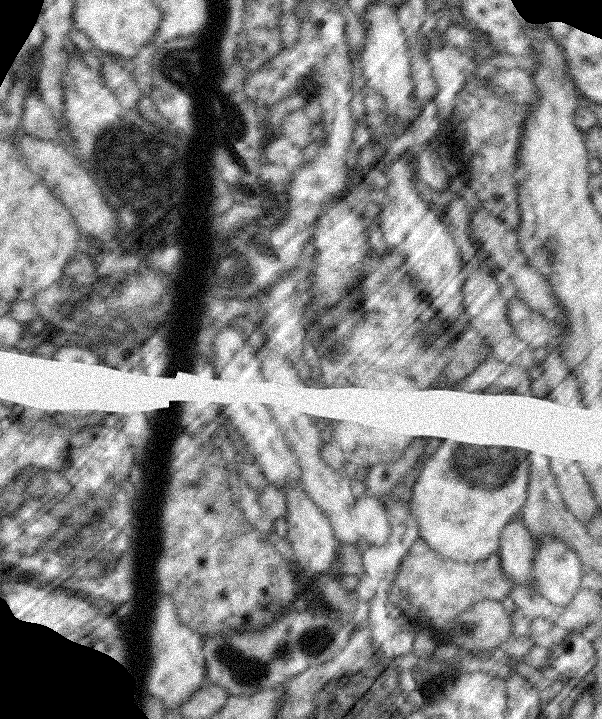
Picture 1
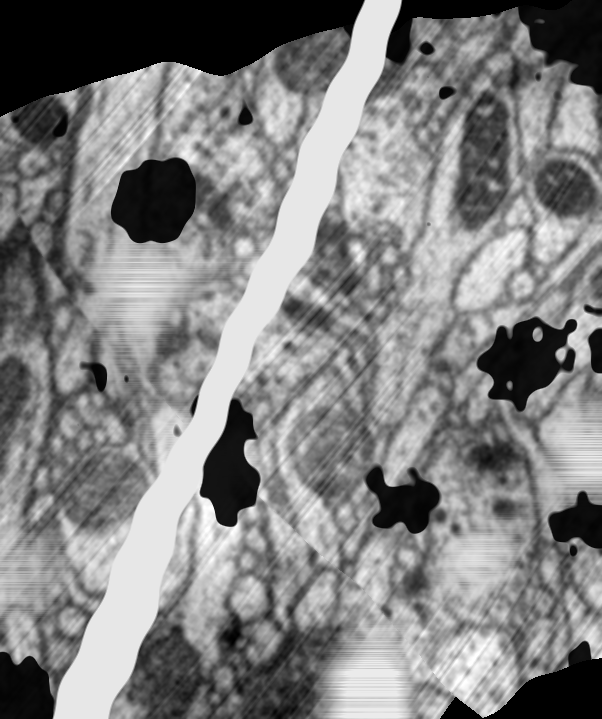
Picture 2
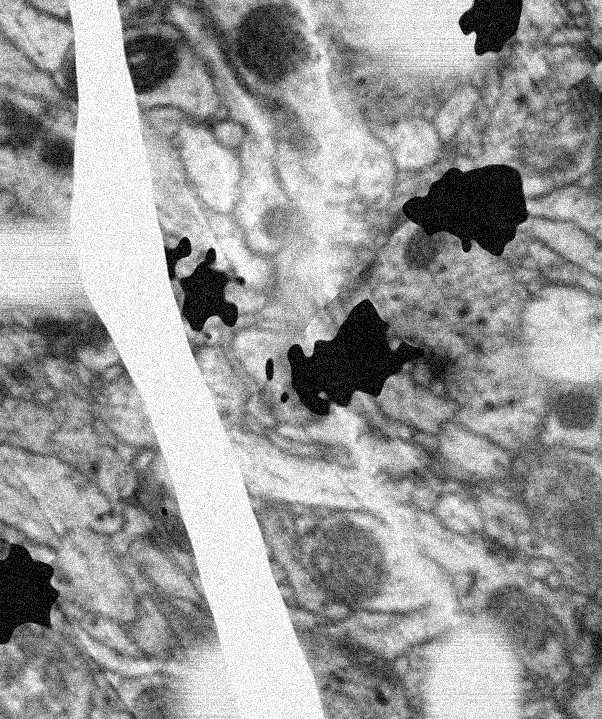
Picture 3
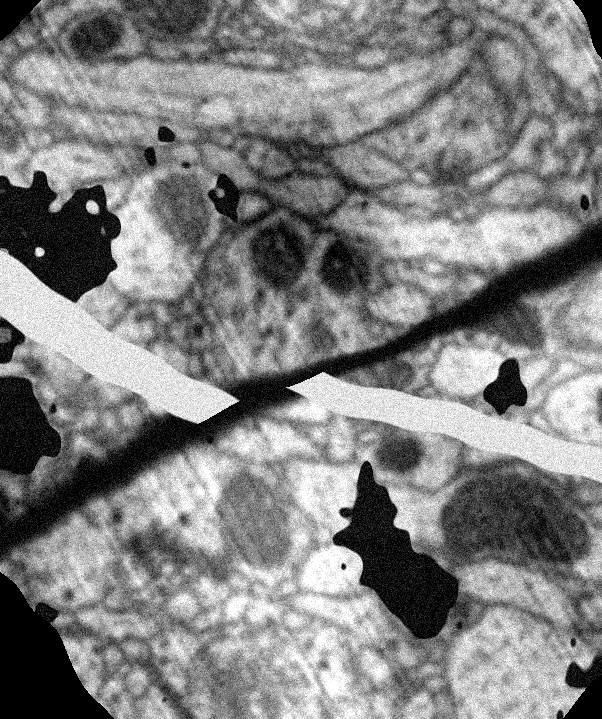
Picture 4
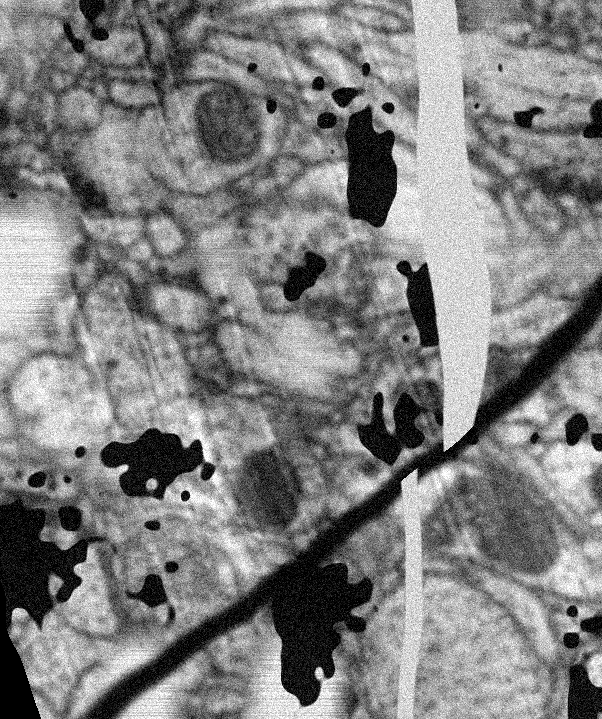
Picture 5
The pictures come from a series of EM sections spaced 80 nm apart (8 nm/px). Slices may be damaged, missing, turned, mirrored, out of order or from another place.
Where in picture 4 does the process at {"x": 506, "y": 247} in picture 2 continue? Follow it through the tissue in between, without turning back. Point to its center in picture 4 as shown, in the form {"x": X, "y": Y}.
{"x": 467, "y": 372}

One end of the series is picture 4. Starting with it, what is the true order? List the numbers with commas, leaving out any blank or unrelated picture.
4, 1, 5, 3, 2

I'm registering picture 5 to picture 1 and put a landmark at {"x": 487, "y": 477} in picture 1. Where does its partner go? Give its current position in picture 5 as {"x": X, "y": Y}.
{"x": 214, "y": 122}

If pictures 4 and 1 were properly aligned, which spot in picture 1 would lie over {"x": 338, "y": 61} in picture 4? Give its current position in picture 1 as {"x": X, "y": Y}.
{"x": 601, "y": 225}

